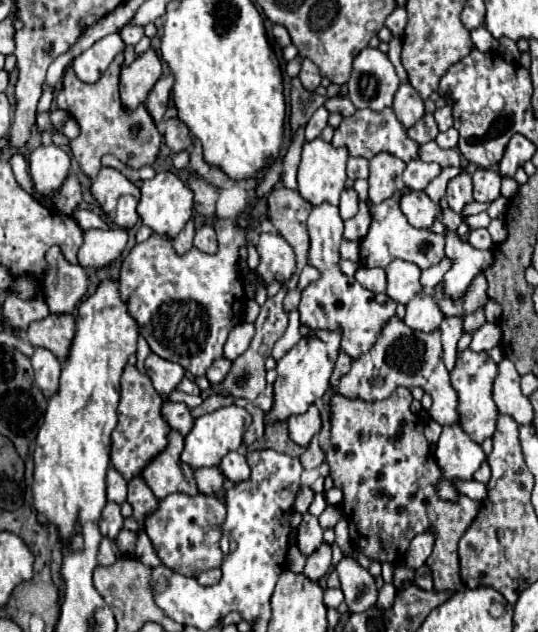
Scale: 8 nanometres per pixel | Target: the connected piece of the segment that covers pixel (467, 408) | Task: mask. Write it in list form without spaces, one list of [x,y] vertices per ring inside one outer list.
[[[466,349],[464,353],[458,355],[456,359],[456,367],[450,373],[452,379],[452,387],[458,393],[458,413],[460,413],[460,427],[464,429],[464,433],[470,435],[472,441],[482,443],[486,437],[492,437],[494,429],[496,429],[496,403],[492,401],[492,381],[496,377],[496,363],[488,357],[488,353],[474,353],[470,349]]]

